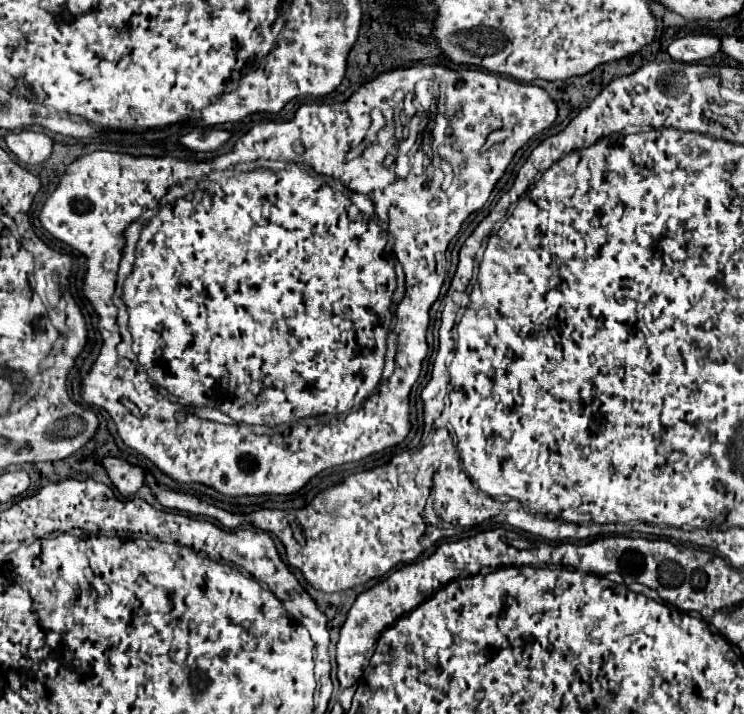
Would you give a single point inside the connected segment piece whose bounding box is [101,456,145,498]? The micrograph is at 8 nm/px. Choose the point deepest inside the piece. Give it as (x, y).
(127, 479)

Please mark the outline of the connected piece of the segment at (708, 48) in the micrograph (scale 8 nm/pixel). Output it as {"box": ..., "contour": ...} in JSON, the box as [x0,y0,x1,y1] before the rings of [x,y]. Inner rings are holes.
{"box":[667,36,719,62],"contour":[[[683,36],[667,46],[667,54],[679,62],[699,62],[719,52],[719,38],[715,36]]]}

